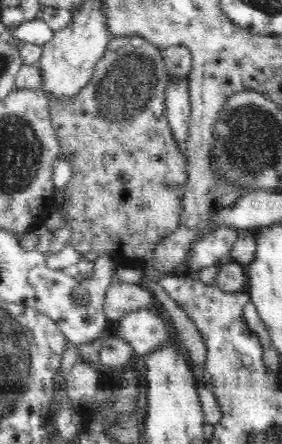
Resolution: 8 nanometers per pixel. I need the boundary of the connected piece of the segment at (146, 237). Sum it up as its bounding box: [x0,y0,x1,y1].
[48,36,188,268]

